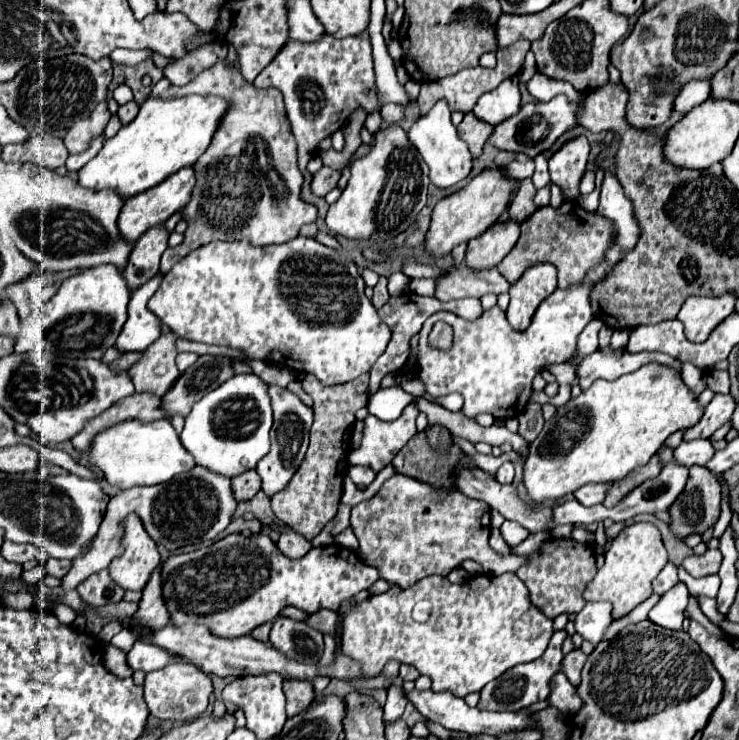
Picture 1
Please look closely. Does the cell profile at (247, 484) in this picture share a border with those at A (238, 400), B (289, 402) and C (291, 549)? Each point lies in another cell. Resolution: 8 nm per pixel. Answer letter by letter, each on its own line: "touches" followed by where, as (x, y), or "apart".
A: touches (242, 473)
B: touches (260, 478)
C: apart

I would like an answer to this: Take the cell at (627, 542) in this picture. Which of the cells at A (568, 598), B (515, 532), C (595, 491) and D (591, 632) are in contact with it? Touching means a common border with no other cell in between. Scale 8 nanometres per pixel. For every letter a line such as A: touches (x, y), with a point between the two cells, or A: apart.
A: touches (587, 585)
B: apart
C: apart
D: touches (606, 601)

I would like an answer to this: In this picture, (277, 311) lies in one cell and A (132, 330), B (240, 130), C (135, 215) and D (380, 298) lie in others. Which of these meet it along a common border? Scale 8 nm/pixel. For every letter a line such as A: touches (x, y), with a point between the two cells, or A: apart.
A: touches (151, 297)
B: touches (229, 240)
C: apart
D: touches (373, 305)

